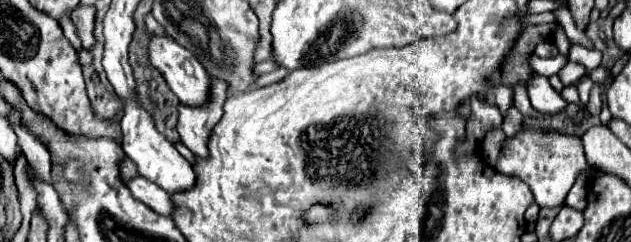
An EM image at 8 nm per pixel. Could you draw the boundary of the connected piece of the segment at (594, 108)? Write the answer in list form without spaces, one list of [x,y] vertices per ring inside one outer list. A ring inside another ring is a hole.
[[[594,85],[592,93],[590,93],[590,103],[588,103],[588,113],[590,115],[600,115],[600,109],[602,109],[602,101],[600,101],[600,87]]]

